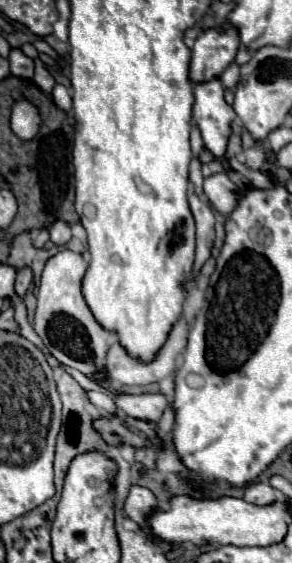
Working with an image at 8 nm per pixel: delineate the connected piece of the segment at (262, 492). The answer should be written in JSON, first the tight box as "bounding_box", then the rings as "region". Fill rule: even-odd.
{"bounding_box":[244,483,276,506],"region":[[[248,483],[244,487],[244,499],[258,506],[272,505],[276,499],[272,493],[272,486],[268,483]]]}

